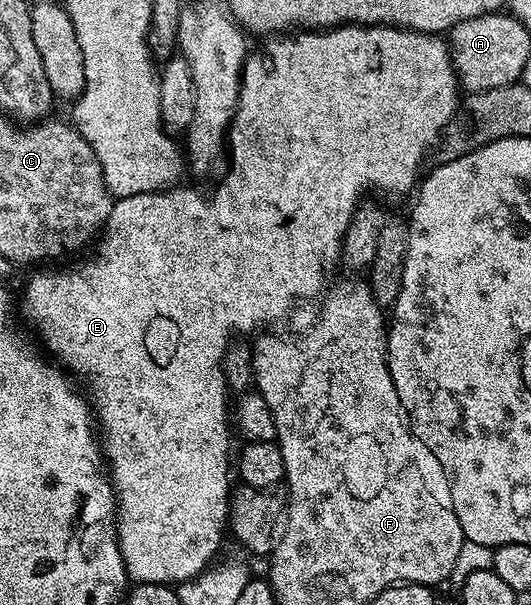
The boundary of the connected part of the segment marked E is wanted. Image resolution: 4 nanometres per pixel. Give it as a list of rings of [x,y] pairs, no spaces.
[[[340,24],[326,30],[275,34],[264,40],[267,41],[260,48],[252,47],[248,51],[247,60],[243,63],[239,97],[225,141],[229,156],[231,152],[232,168],[212,190],[211,196],[203,197],[197,189],[184,186],[162,192],[133,192],[130,196],[120,196],[112,203],[107,223],[101,229],[101,239],[94,245],[95,257],[92,260],[83,260],[72,268],[39,272],[29,277],[23,288],[23,312],[28,322],[47,339],[46,351],[52,357],[59,356],[55,358],[68,373],[87,379],[85,392],[97,417],[105,464],[109,469],[111,485],[117,493],[119,549],[127,566],[128,577],[140,584],[178,586],[195,579],[216,559],[215,551],[223,540],[223,532],[225,536],[229,524],[229,493],[233,488],[233,448],[231,452],[231,436],[227,433],[229,385],[223,357],[233,339],[231,331],[236,328],[239,331],[236,333],[247,334],[243,332],[251,332],[263,324],[275,324],[290,314],[298,296],[322,293],[323,264],[336,263],[340,259],[351,219],[364,199],[363,191],[376,188],[387,196],[407,192],[411,187],[412,191],[420,179],[419,167],[427,151],[430,148],[432,151],[438,145],[447,123],[454,120],[455,113],[461,108],[461,85],[455,71],[453,53],[442,35],[390,24]]]

